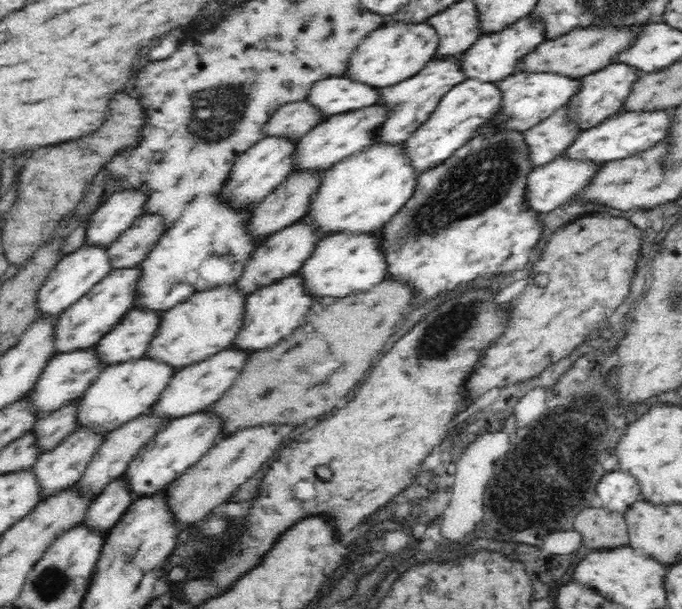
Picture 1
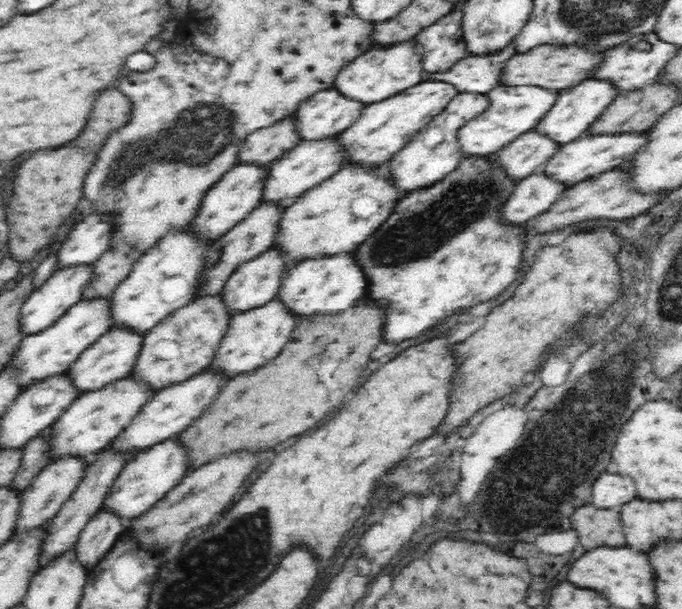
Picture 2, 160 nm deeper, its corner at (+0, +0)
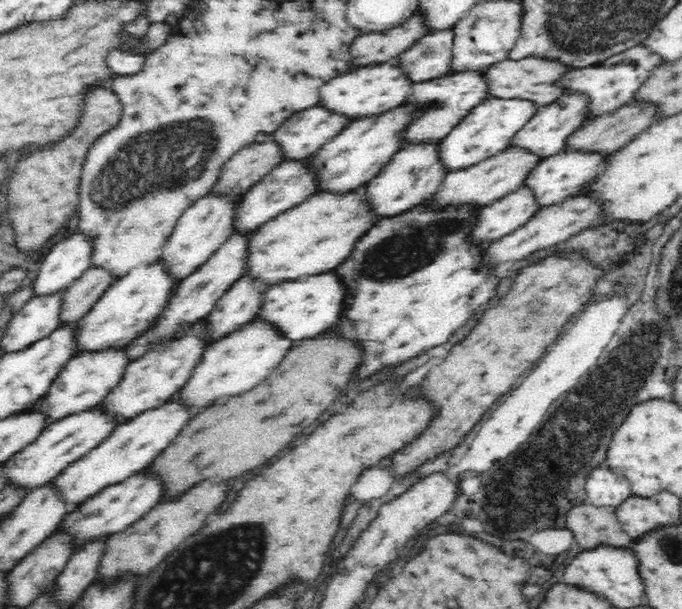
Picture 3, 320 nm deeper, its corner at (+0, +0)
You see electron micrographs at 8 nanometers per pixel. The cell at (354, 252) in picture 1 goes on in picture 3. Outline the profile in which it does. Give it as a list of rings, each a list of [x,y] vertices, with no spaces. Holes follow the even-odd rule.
[[[329,270],[322,274],[310,274],[271,284],[266,288],[264,306],[257,316],[272,321],[292,340],[302,340],[306,336],[322,332],[322,328],[334,326],[344,312],[346,298],[348,298],[348,286],[344,284],[344,279],[336,274],[336,270]]]

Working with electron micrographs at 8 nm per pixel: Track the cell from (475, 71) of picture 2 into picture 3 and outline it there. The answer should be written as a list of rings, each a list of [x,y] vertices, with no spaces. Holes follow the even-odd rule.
[[[464,69],[427,81],[415,82],[412,86],[412,94],[407,101],[418,103],[418,105],[422,105],[422,108],[431,108],[431,103],[428,102],[436,101],[438,106],[436,109],[423,109],[420,112],[420,116],[412,122],[412,126],[405,133],[405,142],[418,144],[418,142],[442,140],[477,104],[480,104],[488,96],[490,96],[488,79],[486,79],[484,70]]]

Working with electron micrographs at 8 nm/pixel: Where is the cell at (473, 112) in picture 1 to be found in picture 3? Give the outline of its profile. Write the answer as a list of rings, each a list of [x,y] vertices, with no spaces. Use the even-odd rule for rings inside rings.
[[[441,140],[407,143],[378,175],[365,184],[369,202],[380,218],[414,208],[416,204],[426,203],[438,192],[446,175],[451,171],[442,160],[440,146]]]

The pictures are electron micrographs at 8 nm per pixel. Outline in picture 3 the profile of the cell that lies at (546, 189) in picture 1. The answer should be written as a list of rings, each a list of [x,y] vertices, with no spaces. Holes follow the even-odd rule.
[[[524,184],[516,192],[478,210],[472,241],[484,243],[502,238],[526,224],[540,209],[534,189]]]

